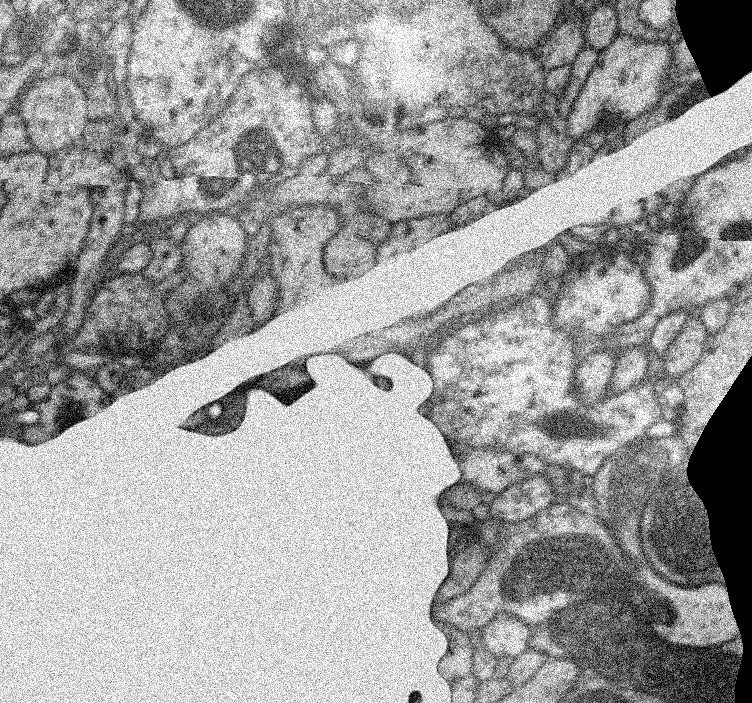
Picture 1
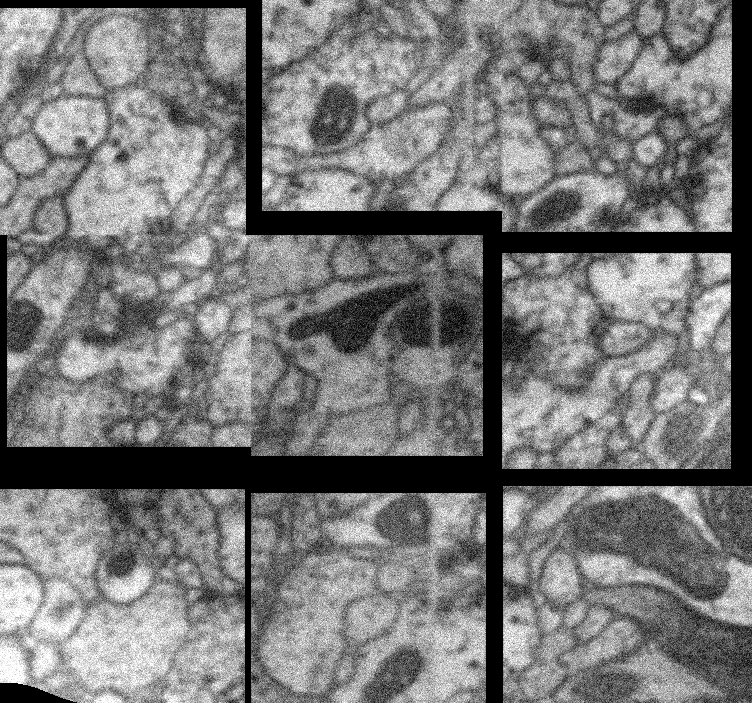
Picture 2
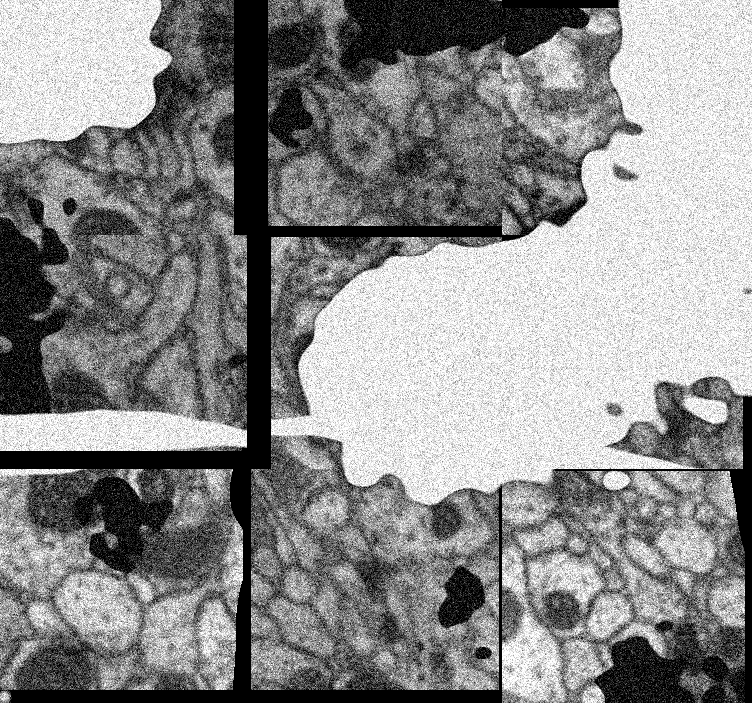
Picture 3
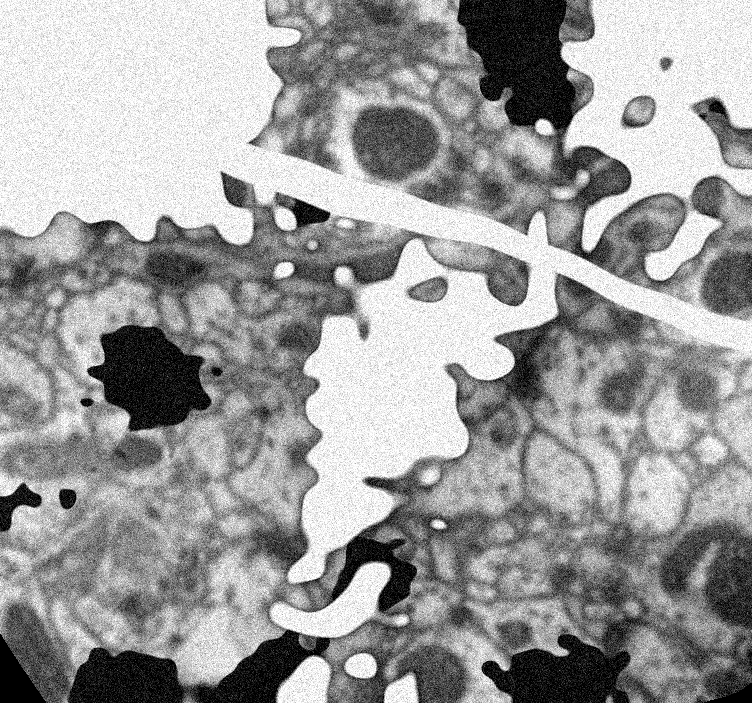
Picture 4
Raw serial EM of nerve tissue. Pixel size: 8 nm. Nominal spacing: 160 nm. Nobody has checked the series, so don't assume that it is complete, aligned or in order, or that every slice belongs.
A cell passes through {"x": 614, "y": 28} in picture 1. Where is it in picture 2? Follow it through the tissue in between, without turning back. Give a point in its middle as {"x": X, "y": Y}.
{"x": 650, "y": 19}

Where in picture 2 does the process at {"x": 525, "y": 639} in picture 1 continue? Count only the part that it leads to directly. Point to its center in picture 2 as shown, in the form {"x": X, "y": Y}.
{"x": 562, "y": 584}

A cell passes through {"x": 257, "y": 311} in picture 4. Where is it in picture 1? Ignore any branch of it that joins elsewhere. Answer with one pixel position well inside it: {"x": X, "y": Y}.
{"x": 457, "y": 181}

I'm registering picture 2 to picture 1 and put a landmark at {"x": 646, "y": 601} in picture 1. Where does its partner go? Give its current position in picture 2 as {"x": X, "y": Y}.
{"x": 703, "y": 572}

